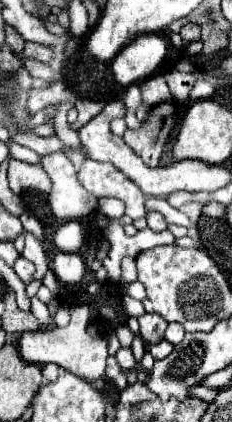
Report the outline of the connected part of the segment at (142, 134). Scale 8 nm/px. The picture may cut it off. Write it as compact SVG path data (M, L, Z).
M173 102L159 104L149 112L147 120L141 124L139 130L125 132L123 140L127 142L127 146L133 148L137 156L141 156L141 160L147 166L153 166L153 168L159 166L161 152L175 124L175 114L177 114L177 106Z

